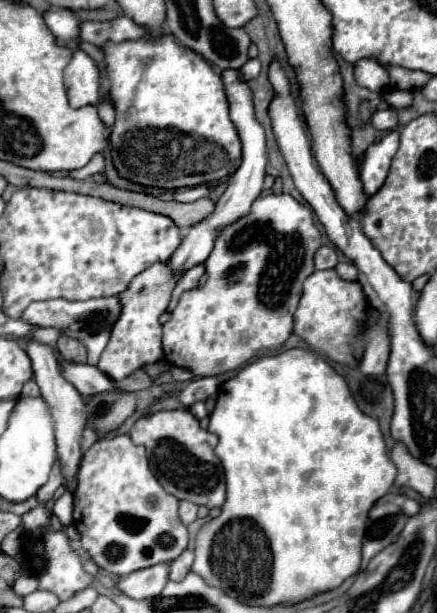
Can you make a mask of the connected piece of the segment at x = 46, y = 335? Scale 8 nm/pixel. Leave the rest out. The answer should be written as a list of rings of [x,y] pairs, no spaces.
[[[40,328],[40,330],[34,330],[34,336],[40,340],[40,342],[46,342],[50,346],[56,346],[56,340],[62,336],[64,332],[60,332],[58,328]]]

